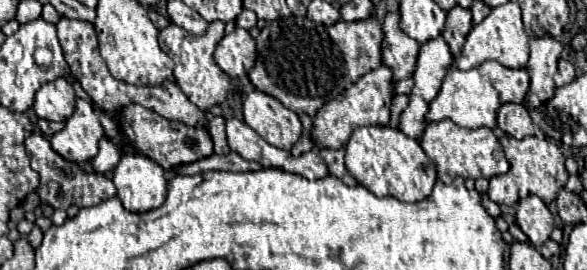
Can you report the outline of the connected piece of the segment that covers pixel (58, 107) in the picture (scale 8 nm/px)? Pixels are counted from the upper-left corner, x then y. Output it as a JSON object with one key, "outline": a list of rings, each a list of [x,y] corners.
{"outline":[[[66,78],[46,82],[36,92],[34,112],[44,120],[66,120],[76,110],[76,94]]]}

